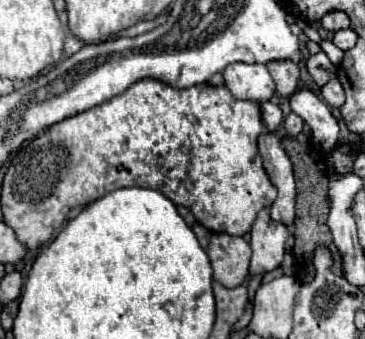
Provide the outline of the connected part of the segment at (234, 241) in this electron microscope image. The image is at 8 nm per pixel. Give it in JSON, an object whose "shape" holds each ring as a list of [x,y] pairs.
{"shape":[[[213,233],[207,255],[213,265],[213,279],[225,287],[237,287],[249,271],[251,247],[243,237]]]}

